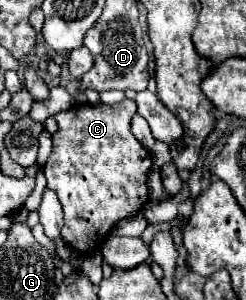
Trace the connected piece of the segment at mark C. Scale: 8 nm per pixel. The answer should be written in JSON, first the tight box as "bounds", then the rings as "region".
{"bounds":[45,98,151,254],"region":[[[125,98],[119,104],[73,104],[69,110],[55,114],[59,130],[53,134],[53,152],[45,166],[47,188],[55,190],[65,214],[63,240],[77,252],[89,254],[97,250],[113,226],[129,214],[139,212],[149,202],[147,174],[151,168],[149,152],[131,134],[131,118],[135,116],[135,102]]]}

